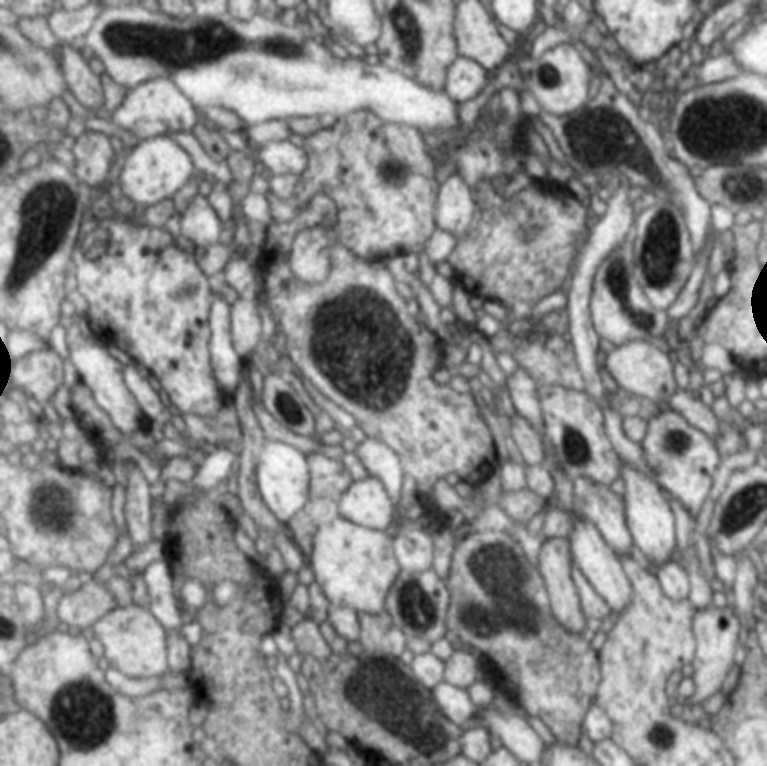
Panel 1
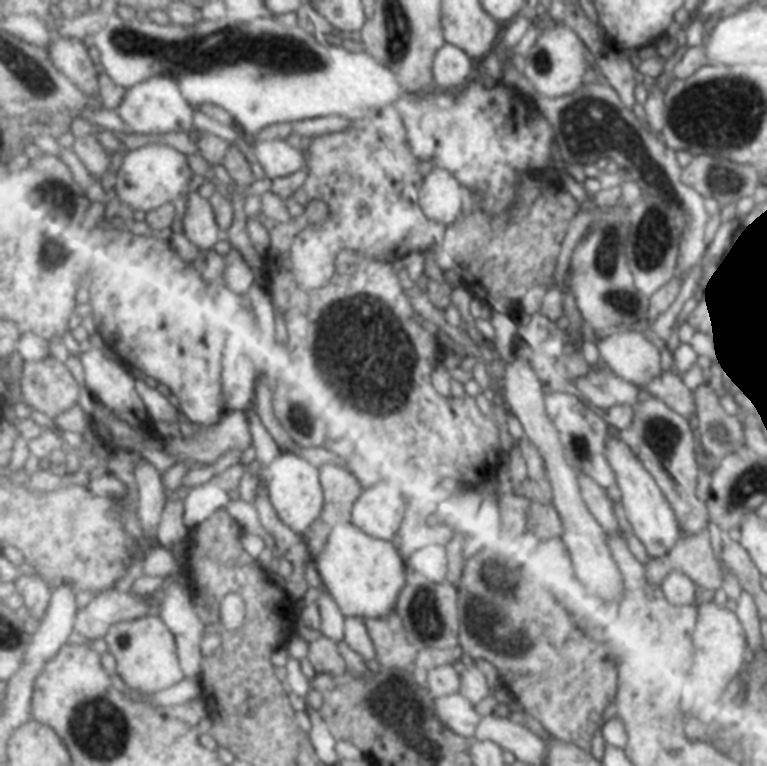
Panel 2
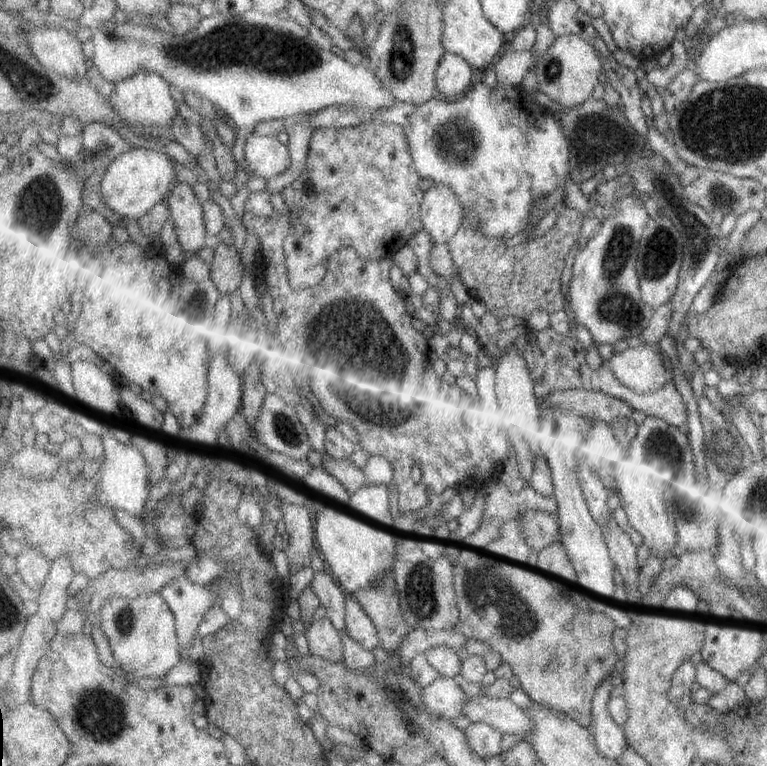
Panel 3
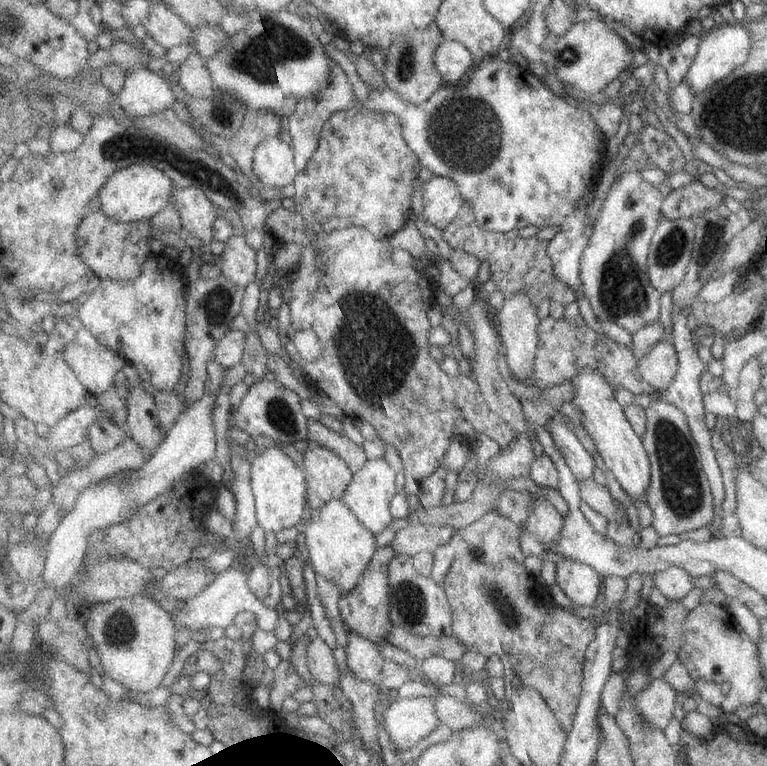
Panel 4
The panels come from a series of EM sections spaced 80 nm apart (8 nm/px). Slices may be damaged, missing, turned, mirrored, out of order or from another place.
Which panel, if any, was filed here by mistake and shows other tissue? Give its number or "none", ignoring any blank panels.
none

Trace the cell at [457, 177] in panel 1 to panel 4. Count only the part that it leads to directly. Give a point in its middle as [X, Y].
[443, 201]

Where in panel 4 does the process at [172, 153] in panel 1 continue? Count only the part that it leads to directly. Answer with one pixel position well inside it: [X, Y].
[138, 193]

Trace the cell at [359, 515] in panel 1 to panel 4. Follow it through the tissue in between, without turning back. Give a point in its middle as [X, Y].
[370, 496]

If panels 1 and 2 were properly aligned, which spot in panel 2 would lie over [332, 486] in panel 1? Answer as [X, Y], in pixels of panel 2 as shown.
[345, 498]

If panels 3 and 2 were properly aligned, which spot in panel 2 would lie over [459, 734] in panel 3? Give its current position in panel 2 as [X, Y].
[463, 750]

